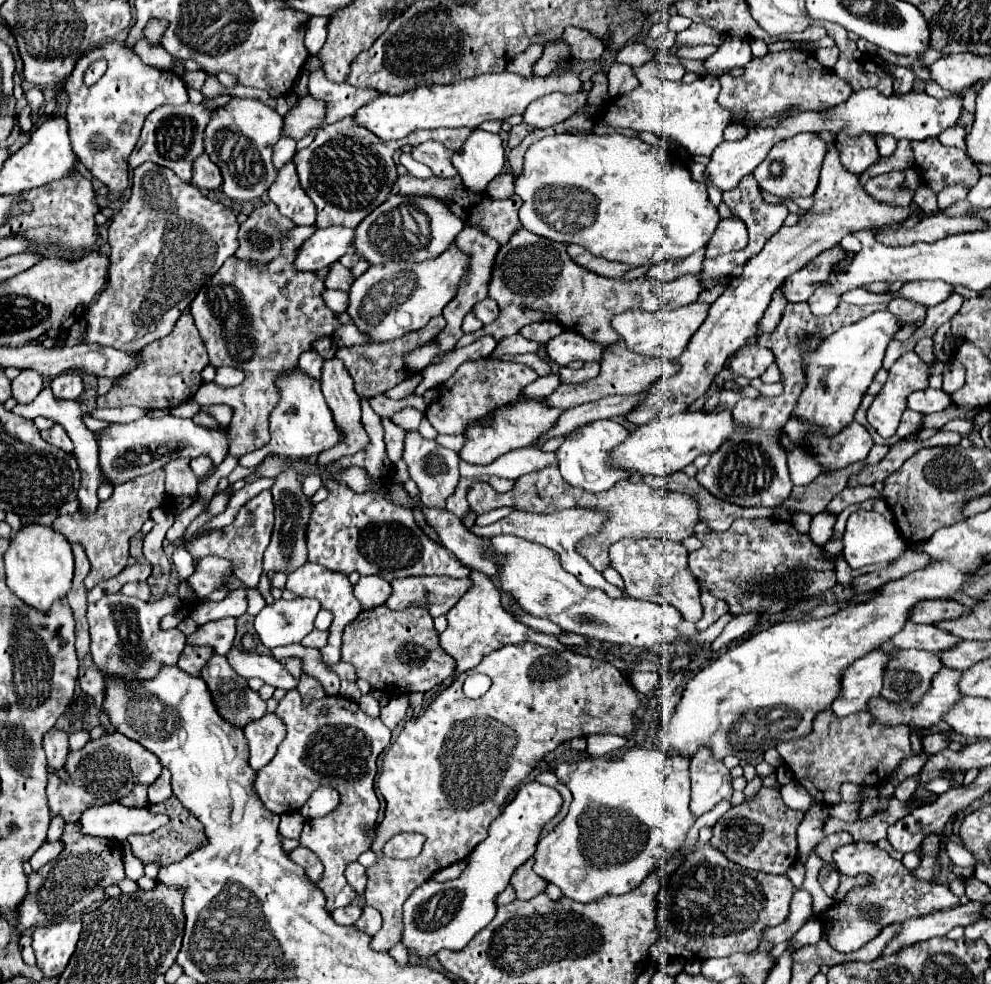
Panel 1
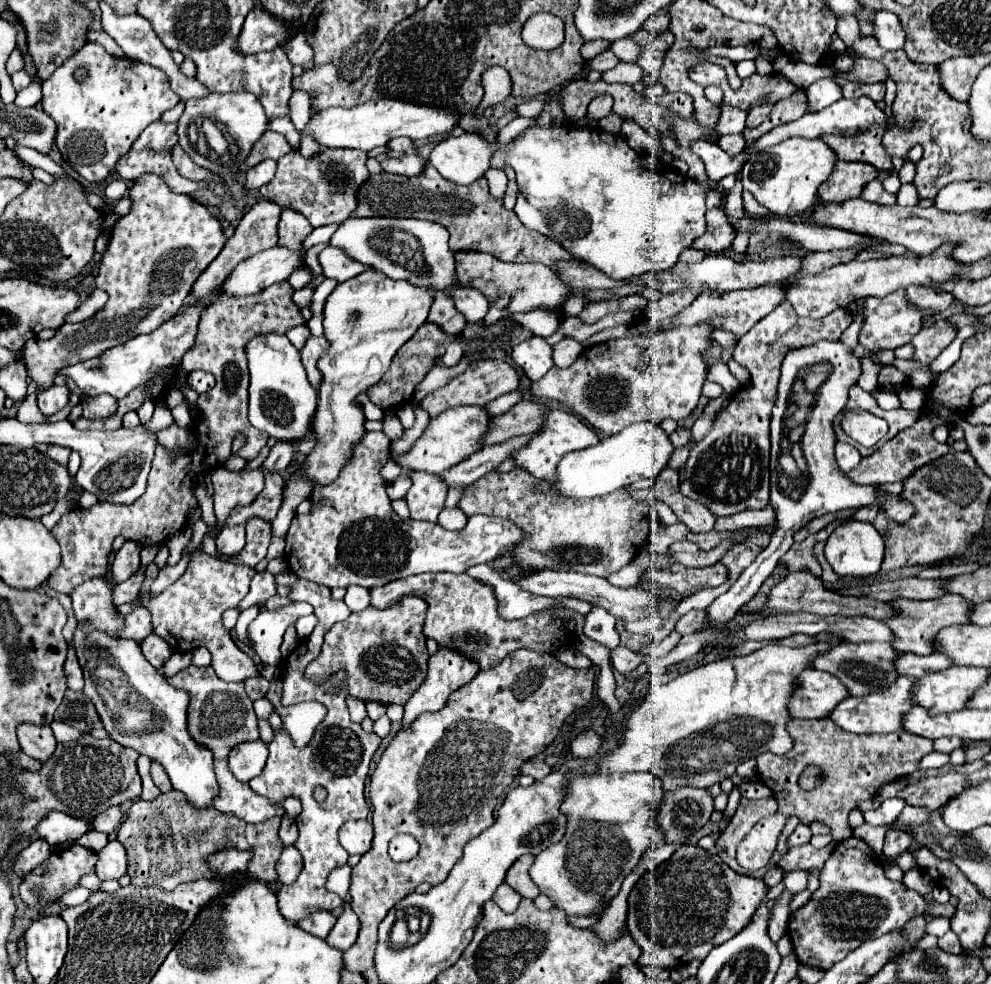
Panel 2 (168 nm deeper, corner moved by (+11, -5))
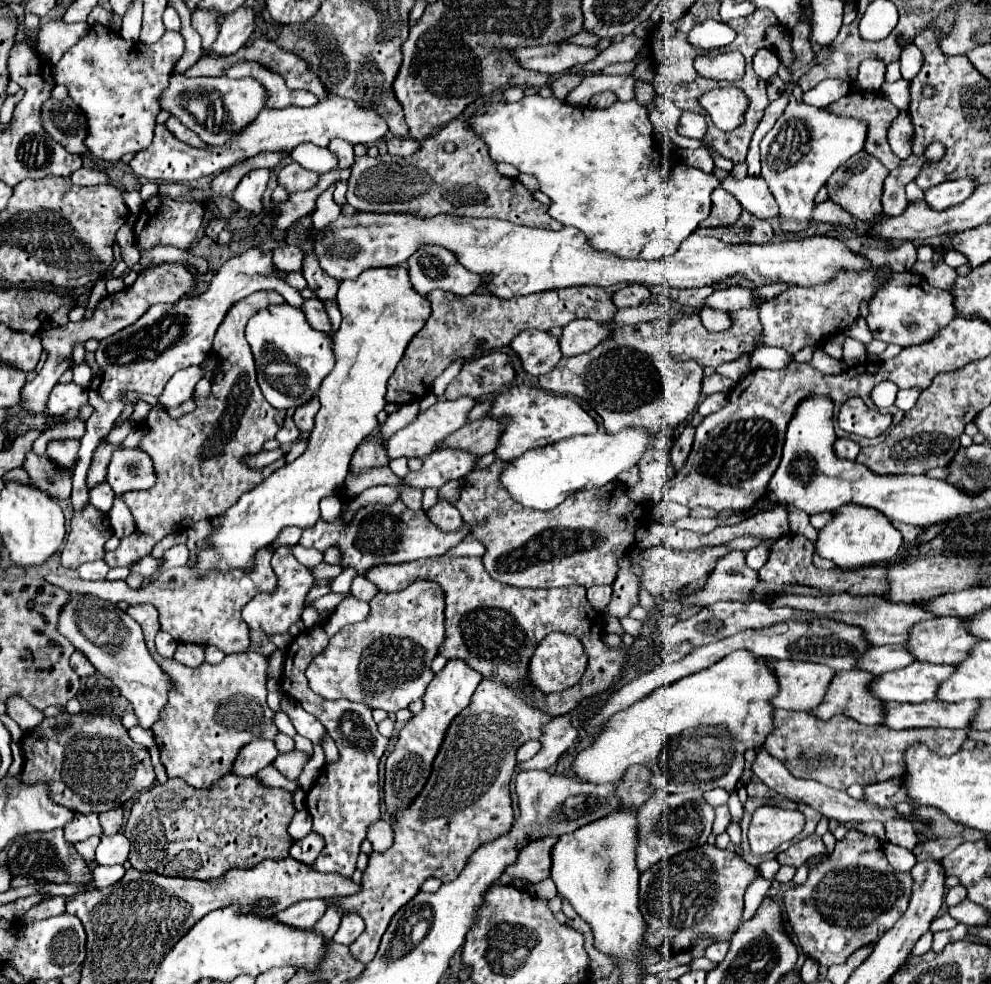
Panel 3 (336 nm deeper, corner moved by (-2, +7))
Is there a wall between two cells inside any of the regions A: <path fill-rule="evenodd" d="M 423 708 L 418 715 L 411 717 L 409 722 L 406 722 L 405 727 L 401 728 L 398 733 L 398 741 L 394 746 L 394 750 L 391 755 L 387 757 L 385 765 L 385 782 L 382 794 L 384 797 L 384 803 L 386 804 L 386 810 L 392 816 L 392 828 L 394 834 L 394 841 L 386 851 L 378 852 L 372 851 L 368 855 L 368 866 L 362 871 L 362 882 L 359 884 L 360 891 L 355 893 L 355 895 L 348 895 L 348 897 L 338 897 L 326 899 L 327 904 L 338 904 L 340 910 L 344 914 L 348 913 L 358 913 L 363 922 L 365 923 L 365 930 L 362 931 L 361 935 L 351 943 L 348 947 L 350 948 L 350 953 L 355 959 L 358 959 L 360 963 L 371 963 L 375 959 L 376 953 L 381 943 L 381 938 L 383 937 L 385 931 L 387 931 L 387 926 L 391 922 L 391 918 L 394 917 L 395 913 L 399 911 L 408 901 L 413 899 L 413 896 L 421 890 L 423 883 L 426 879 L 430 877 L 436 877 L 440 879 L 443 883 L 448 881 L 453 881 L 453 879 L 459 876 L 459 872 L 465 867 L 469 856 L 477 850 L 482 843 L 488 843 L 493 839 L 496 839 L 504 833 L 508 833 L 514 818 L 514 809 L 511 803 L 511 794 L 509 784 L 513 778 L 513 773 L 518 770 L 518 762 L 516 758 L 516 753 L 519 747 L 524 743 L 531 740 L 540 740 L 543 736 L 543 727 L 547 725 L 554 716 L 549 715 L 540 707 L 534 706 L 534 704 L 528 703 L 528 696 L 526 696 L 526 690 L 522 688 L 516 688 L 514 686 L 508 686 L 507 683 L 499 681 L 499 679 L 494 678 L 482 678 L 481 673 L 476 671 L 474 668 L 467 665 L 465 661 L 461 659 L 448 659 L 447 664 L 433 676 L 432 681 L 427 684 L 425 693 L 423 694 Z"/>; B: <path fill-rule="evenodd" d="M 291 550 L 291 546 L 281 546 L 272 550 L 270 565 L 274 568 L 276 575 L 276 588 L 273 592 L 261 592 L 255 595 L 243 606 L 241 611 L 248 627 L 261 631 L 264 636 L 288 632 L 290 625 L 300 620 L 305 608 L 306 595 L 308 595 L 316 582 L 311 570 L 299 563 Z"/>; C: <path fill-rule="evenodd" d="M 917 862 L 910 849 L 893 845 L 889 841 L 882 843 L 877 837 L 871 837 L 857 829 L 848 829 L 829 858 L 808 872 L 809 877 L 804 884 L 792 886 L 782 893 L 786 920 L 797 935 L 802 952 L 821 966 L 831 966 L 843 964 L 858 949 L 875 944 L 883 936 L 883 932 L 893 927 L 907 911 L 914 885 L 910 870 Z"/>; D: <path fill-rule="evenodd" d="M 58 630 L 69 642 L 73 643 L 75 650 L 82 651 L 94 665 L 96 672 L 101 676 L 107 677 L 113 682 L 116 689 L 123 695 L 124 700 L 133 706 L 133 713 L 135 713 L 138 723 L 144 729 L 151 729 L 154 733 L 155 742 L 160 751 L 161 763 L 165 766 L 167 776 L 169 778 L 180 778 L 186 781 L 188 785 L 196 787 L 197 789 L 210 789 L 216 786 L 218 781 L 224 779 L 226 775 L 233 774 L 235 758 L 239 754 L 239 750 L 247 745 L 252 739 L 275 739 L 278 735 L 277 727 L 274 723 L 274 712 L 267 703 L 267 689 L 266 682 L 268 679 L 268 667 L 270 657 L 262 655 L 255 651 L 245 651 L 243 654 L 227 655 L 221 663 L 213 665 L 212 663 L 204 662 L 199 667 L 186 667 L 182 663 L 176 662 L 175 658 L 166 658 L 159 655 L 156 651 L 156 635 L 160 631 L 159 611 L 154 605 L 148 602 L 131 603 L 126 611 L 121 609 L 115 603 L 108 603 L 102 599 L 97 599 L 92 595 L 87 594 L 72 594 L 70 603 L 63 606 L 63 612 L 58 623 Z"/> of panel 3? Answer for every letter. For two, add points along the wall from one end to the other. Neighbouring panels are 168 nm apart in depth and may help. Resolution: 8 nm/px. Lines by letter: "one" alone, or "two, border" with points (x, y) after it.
A: two, border (482, 678), (469, 702), (446, 727), (419, 792), (391, 815)
B: one
C: two, border (882, 843), (884, 858), (896, 870), (909, 873)
D: two, border (126, 611), (142, 630), (148, 652), (169, 675), (173, 684), (164, 709), (151, 728)

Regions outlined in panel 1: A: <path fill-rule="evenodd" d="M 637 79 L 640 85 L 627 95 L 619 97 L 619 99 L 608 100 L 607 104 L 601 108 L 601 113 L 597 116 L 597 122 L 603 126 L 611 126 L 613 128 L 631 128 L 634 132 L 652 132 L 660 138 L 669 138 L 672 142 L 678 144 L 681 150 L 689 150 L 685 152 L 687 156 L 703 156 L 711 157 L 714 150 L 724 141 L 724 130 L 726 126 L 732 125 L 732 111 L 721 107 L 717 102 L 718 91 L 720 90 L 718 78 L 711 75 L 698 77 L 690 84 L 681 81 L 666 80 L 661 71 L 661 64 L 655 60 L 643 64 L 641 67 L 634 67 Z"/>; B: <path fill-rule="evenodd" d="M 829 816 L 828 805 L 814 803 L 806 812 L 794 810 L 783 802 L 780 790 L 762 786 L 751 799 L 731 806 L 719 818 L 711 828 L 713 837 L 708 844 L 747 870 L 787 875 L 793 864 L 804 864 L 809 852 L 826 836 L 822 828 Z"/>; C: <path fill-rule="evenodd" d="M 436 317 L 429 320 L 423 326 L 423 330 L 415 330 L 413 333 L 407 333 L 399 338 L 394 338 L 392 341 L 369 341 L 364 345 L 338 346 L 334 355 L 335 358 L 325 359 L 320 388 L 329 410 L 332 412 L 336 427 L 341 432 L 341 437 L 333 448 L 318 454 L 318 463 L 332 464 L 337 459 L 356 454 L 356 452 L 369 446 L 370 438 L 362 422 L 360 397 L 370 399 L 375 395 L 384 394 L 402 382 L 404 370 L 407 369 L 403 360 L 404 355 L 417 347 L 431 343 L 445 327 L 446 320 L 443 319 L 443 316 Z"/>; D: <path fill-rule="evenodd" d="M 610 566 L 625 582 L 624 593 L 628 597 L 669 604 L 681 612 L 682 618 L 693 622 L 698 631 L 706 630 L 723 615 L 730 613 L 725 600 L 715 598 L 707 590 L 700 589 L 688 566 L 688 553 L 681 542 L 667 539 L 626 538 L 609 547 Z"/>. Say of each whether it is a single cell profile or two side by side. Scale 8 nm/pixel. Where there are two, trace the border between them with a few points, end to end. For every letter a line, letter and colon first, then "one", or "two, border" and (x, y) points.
A: one
B: two, border (805, 812), (795, 830), (797, 860), (799, 862)
C: two, border (335, 358), (338, 358), (344, 366), (346, 372), (353, 380), (354, 390), (360, 396)
D: two, border (700, 589), (699, 602), (702, 613), (694, 624)

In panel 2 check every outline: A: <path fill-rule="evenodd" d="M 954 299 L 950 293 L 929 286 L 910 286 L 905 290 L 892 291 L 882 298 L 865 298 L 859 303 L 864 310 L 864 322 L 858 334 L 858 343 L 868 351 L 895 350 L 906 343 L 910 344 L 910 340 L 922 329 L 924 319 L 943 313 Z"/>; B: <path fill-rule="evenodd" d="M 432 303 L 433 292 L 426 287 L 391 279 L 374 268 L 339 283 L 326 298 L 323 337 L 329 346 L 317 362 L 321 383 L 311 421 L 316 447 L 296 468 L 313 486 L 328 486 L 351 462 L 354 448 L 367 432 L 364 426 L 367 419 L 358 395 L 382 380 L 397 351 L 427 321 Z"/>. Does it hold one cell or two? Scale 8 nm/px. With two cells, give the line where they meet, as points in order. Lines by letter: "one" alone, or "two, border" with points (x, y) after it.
A: two, border (905, 289), (905, 294), (911, 302), (917, 306), (931, 308), (937, 312)
B: one

